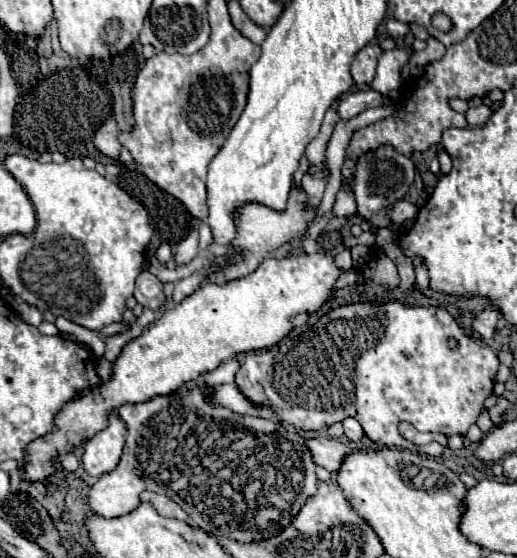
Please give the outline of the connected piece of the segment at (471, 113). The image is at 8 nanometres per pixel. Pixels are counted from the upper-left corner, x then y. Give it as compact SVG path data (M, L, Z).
M480 104L480 106L476 106L476 108L468 108L466 120L468 120L470 126L482 126L482 124L490 118L490 114L492 114L492 110L490 110L488 106Z

